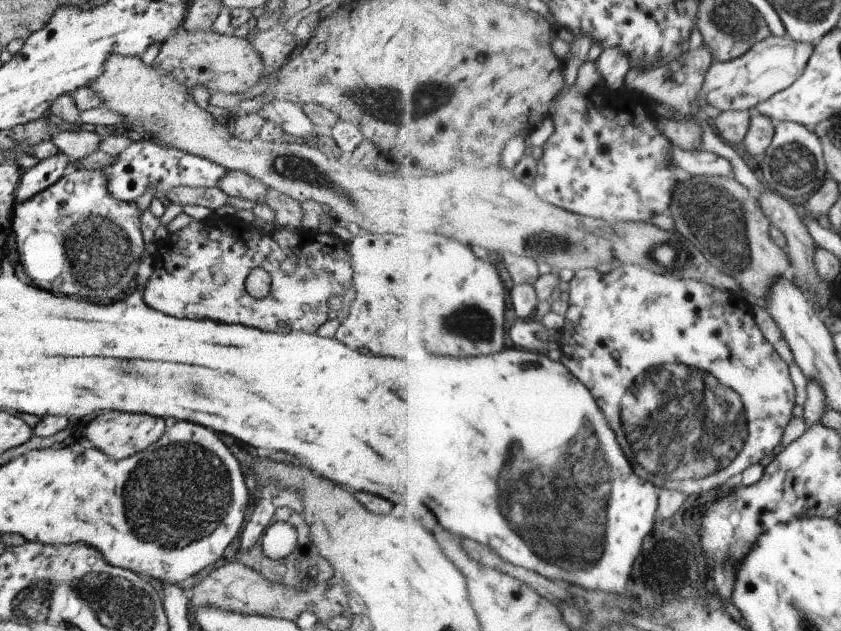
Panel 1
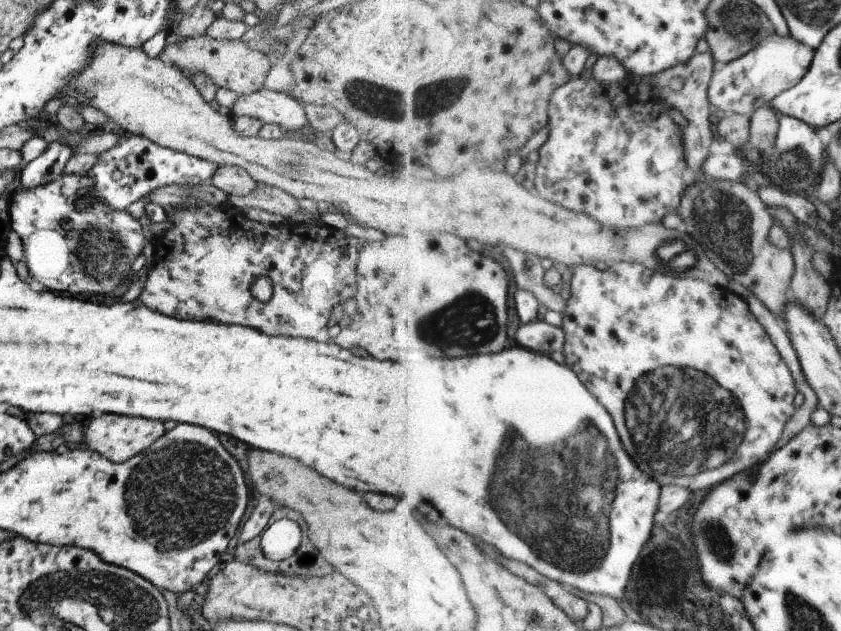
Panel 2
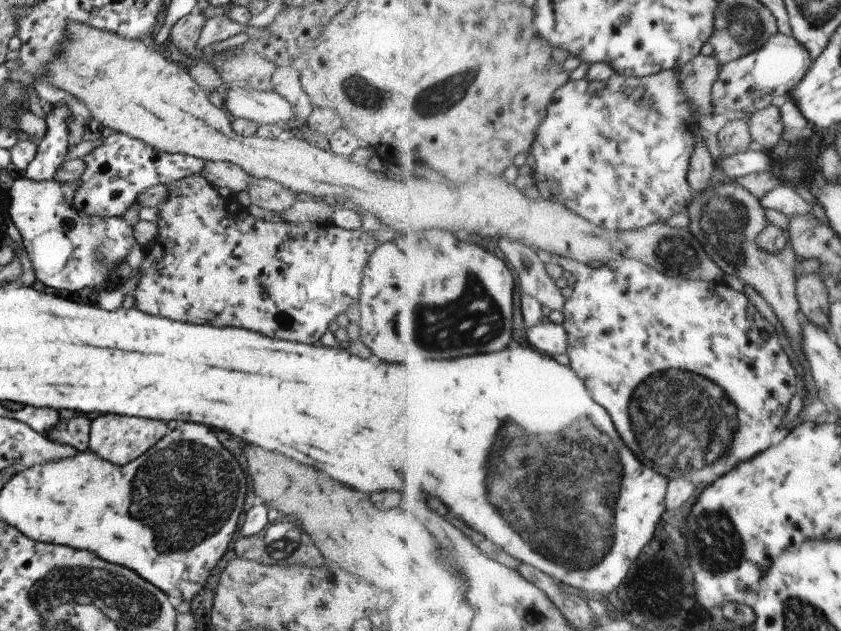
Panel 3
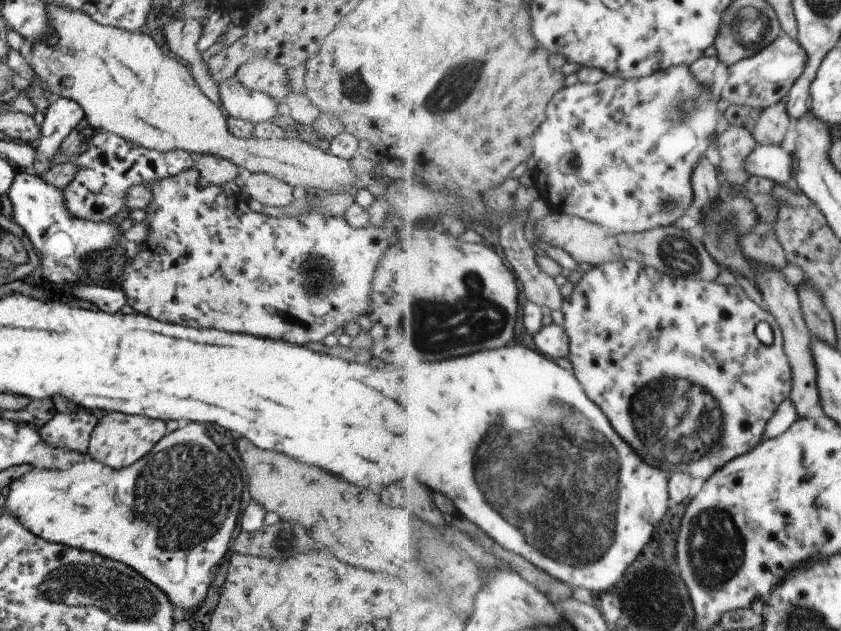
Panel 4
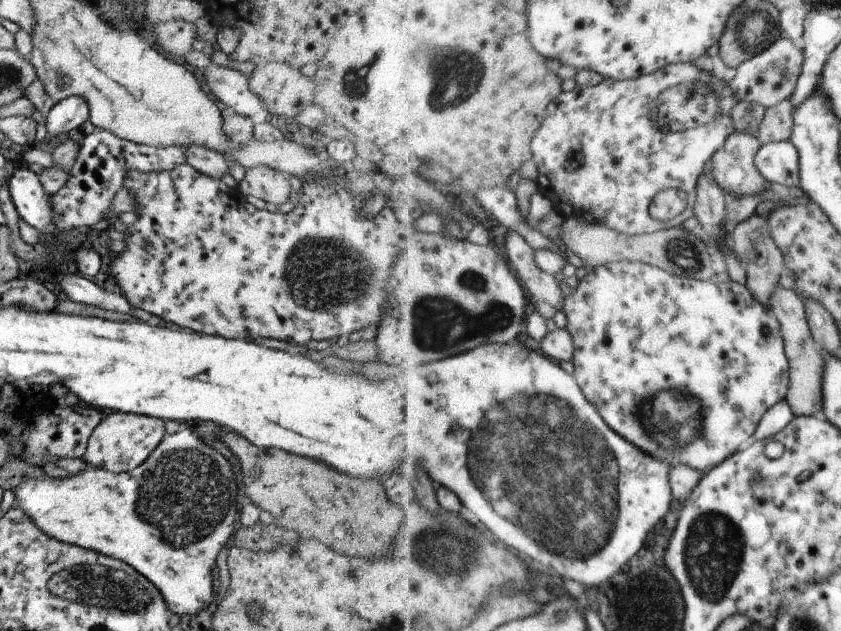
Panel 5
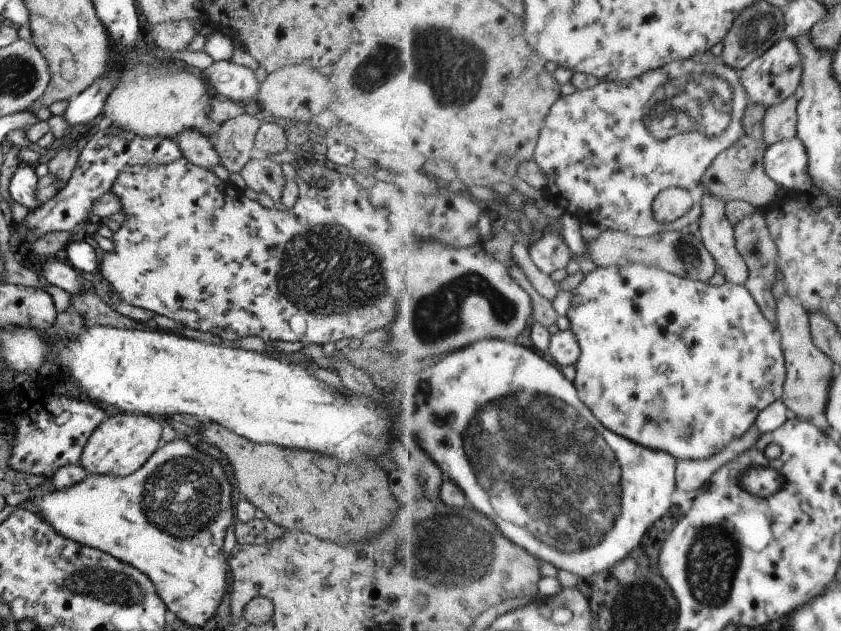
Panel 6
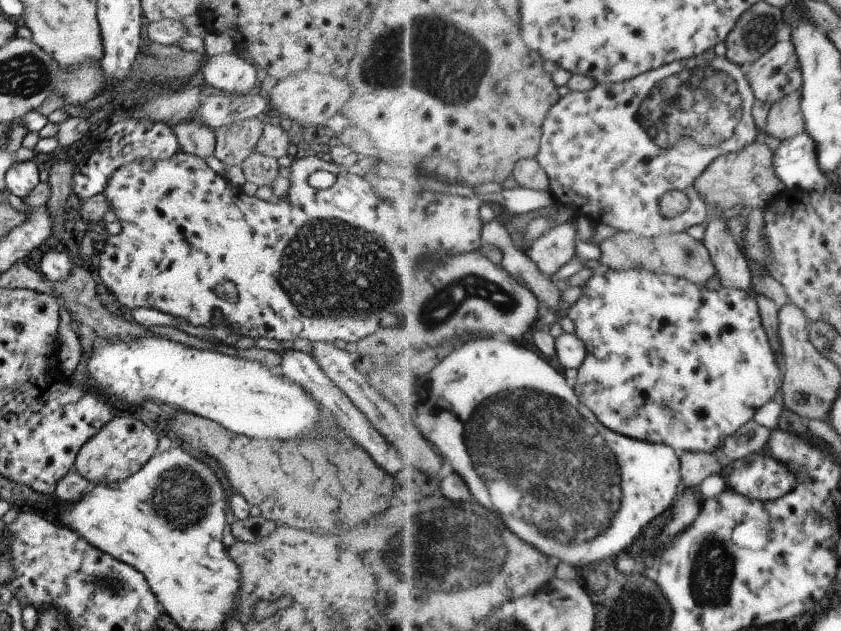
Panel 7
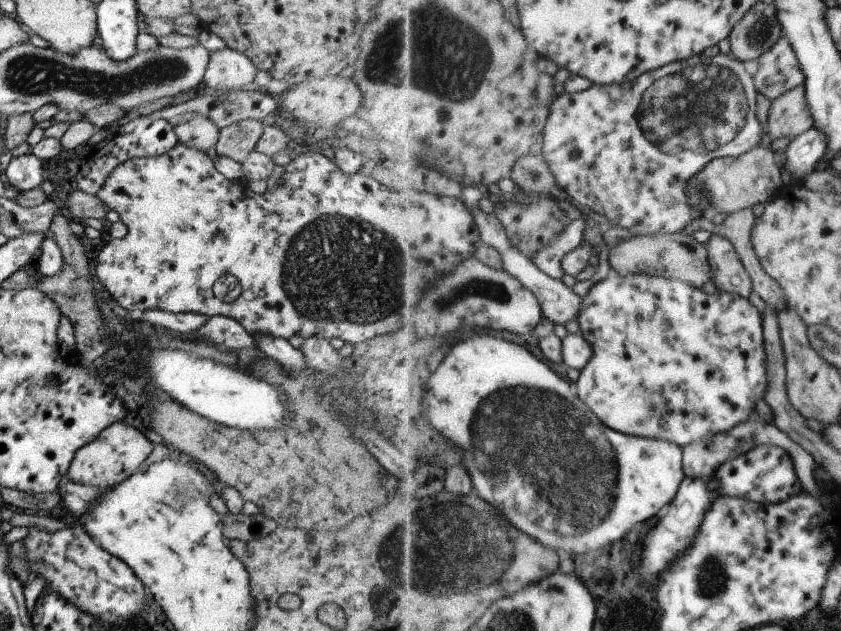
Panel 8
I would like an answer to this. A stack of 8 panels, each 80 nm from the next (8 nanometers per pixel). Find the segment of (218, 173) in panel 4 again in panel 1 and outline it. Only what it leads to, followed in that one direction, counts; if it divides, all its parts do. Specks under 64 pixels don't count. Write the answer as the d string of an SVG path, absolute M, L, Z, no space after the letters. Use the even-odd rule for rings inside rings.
M225 171L217 179L216 187L228 197L242 198L254 203L263 202L268 190L260 180L241 171Z

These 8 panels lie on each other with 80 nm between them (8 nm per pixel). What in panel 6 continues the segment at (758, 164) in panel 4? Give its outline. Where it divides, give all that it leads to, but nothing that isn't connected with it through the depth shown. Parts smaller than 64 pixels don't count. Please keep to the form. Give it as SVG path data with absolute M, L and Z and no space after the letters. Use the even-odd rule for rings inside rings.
M795 137L770 145L765 164L768 175L788 190L809 192L816 197L822 195L822 188L814 183L810 175L809 153L801 138Z

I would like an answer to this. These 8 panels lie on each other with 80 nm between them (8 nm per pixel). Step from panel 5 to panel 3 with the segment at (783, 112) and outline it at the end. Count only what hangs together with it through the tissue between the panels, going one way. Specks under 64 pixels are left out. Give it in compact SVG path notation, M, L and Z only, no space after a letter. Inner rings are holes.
M780 103L752 114L749 125L753 140L767 151L771 151L771 148L775 148L779 144L783 130L786 130Z

